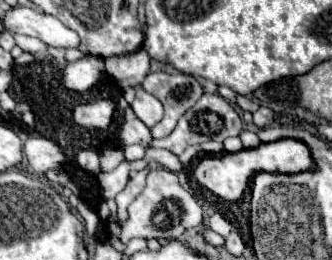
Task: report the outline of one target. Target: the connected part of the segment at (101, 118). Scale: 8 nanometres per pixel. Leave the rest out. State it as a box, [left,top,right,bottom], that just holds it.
[74,99,116,129]

